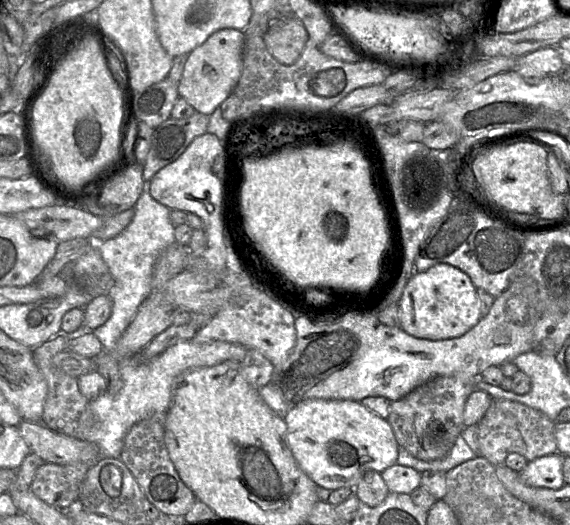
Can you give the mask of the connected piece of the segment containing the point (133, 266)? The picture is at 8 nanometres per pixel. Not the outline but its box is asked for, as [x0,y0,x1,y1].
[93,181,176,351]

